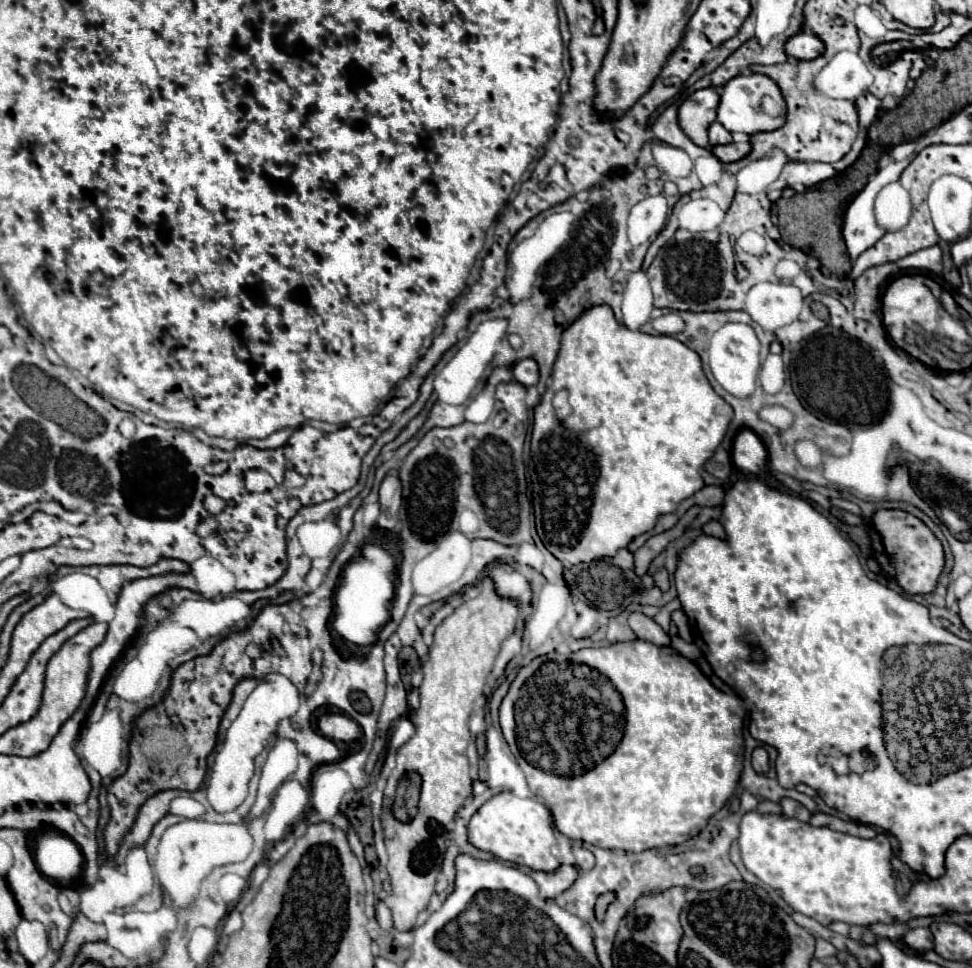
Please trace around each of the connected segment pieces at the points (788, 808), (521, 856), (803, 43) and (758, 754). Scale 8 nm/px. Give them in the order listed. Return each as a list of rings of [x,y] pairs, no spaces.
[[[782,798],[779,803],[785,816],[796,818],[802,822],[809,821],[811,813],[799,802],[791,798]]]
[[[499,793],[483,803],[483,807],[471,817],[469,843],[481,851],[491,853],[499,861],[525,865],[533,871],[553,873],[561,867],[559,857],[553,855],[553,847],[559,843],[549,809],[533,799],[521,799],[513,793]]]
[[[797,33],[793,35],[787,43],[785,43],[785,53],[787,57],[793,57],[793,59],[817,59],[821,53],[823,53],[823,43],[817,35],[813,33]]]
[[[757,747],[753,751],[753,759],[751,759],[751,765],[757,773],[767,773],[769,771],[769,755],[763,747]]]

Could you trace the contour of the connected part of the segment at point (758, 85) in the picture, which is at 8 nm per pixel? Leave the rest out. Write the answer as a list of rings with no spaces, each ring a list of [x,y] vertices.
[[[737,75],[731,81],[727,81],[723,85],[723,93],[721,93],[721,101],[719,101],[719,109],[717,109],[717,121],[723,123],[723,127],[731,133],[735,131],[745,131],[745,133],[757,133],[757,131],[773,131],[777,127],[783,125],[785,117],[771,117],[769,113],[763,111],[763,99],[771,97],[781,109],[785,109],[785,101],[781,97],[779,87],[775,85],[775,81],[771,81],[765,75]]]

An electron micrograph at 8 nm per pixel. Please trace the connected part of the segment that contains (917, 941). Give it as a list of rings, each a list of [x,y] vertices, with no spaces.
[[[911,929],[905,937],[905,943],[911,947],[911,949],[917,949],[917,951],[927,951],[927,949],[933,949],[933,935],[929,929]]]

